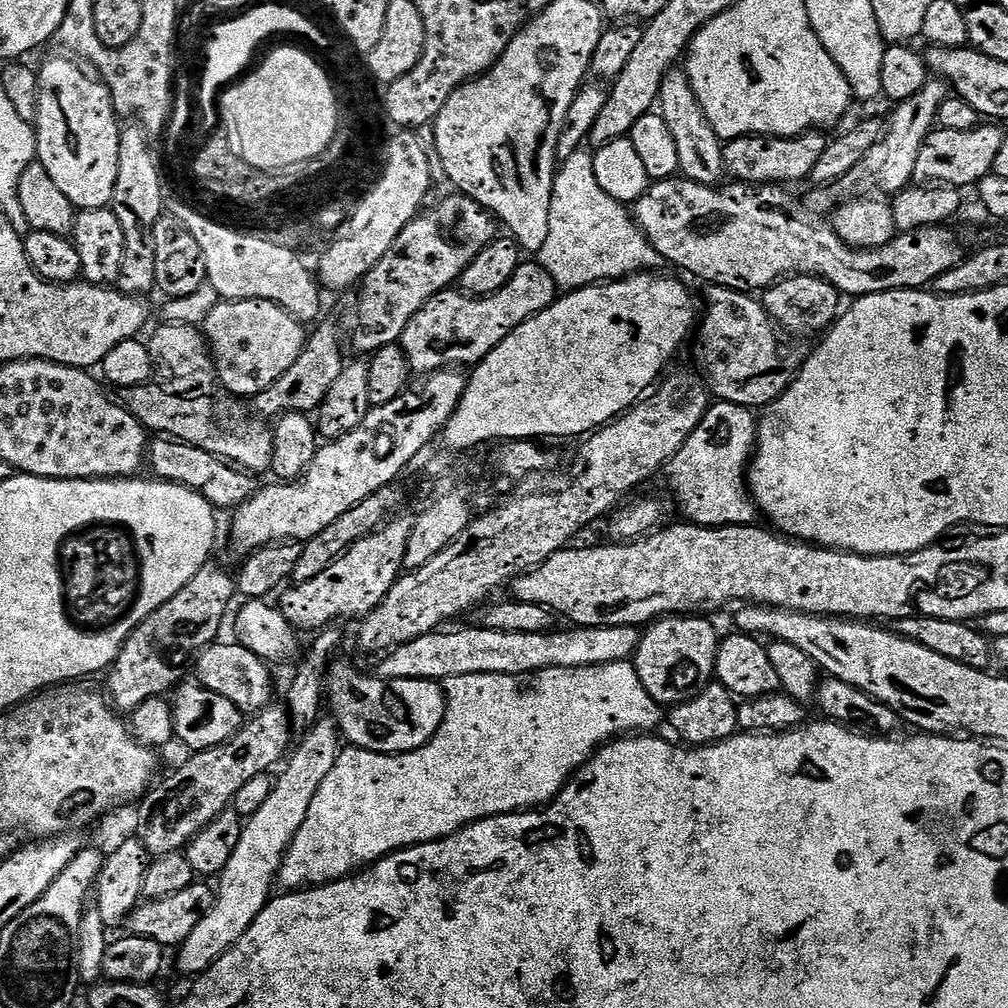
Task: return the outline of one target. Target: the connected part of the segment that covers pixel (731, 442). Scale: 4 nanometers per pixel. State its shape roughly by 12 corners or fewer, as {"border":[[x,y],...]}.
{"border":[[713,403],[666,465],[683,519],[755,525],[753,409]]}

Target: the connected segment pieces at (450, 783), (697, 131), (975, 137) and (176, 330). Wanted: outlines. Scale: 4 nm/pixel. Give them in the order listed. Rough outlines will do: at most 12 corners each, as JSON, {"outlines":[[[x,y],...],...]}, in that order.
{"outlines":[[[632,660],[443,681],[413,752],[345,747],[284,855],[319,886],[555,801],[662,724]],[[683,67],[662,78],[658,113],[679,175],[719,185],[724,144]],[[1001,125],[929,132],[914,181],[979,185],[993,175]],[[161,323],[146,340],[155,383],[170,394],[218,392],[197,325]]]}

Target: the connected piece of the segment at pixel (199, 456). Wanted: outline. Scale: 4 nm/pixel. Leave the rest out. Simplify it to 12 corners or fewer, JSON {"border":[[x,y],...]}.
{"border":[[156,436],[151,475],[234,510],[257,477],[193,444]]}

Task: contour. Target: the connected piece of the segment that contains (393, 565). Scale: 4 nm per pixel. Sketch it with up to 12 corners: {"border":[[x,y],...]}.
{"border":[[411,515],[279,593],[293,628],[363,618],[405,571]]}

